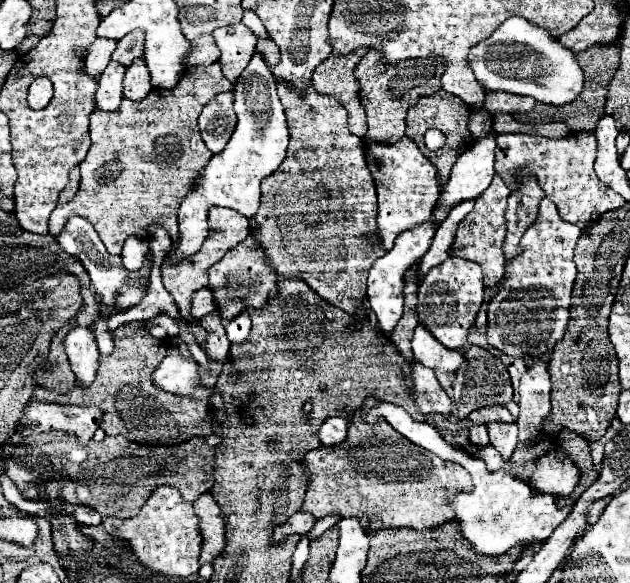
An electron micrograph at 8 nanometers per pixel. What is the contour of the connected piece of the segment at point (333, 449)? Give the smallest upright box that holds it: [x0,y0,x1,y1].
[300,396,472,532]

